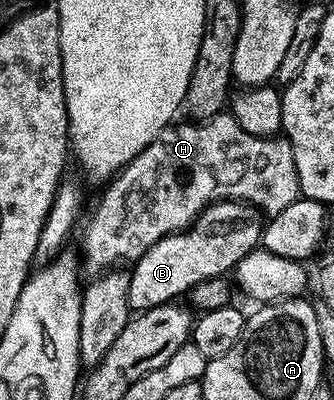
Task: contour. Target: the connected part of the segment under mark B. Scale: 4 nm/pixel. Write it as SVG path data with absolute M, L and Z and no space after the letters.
M217 201L208 205L193 224L179 233L172 233L169 237L159 239L148 249L142 257L132 262L129 273L129 307L133 311L154 309L160 305L167 305L181 299L181 296L192 294L193 288L212 277L225 277L232 274L235 267L254 249L258 248L263 228L263 214L253 205L246 205L244 201Z

